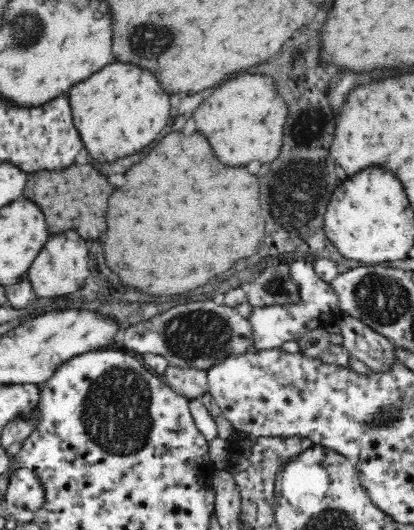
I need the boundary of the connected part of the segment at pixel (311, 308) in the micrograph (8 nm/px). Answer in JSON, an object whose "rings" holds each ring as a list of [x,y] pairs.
{"rings":[[[305,259],[295,261],[290,264],[290,272],[297,284],[302,302],[287,304],[286,306],[252,306],[251,313],[247,318],[251,322],[254,333],[253,350],[282,347],[284,341],[295,341],[308,331],[327,328],[328,324],[337,320],[342,311],[333,286],[317,276],[314,263],[307,263]]]}

